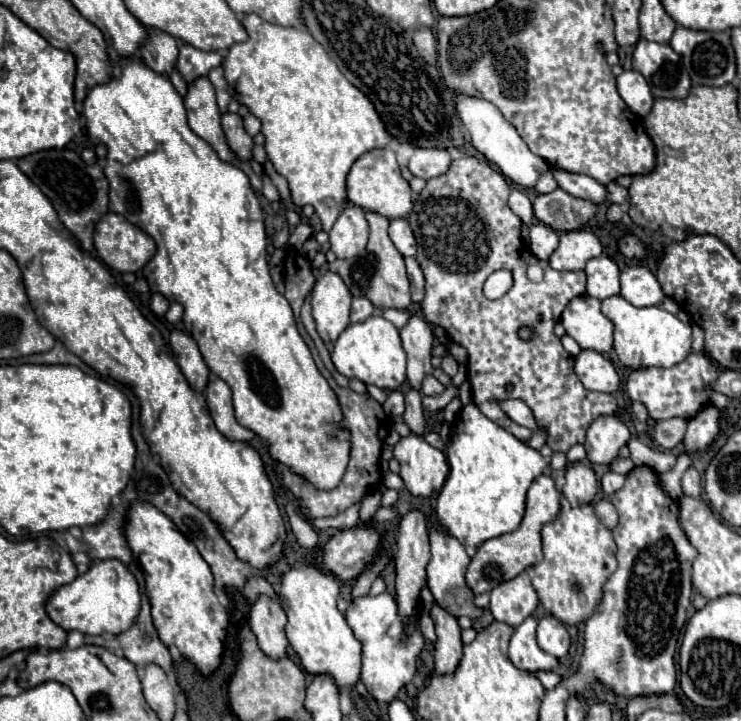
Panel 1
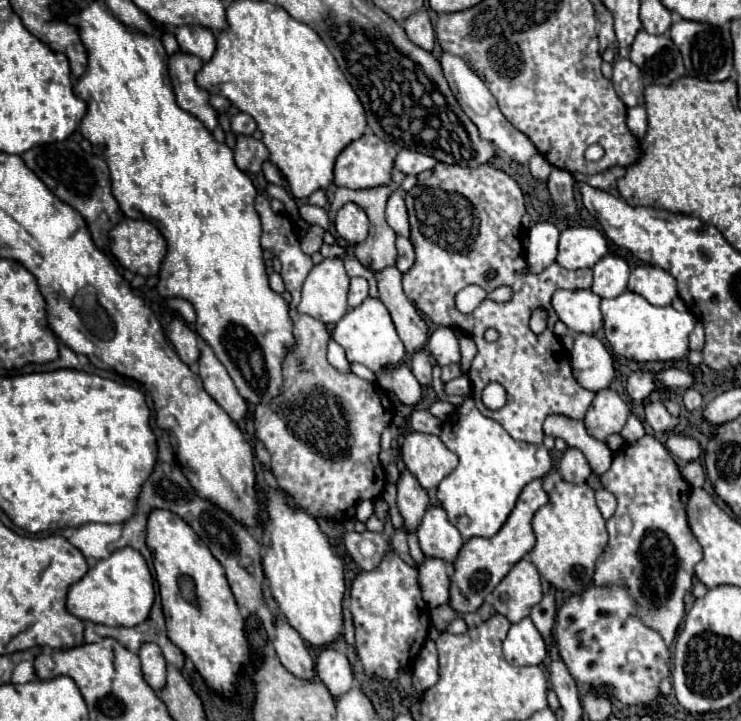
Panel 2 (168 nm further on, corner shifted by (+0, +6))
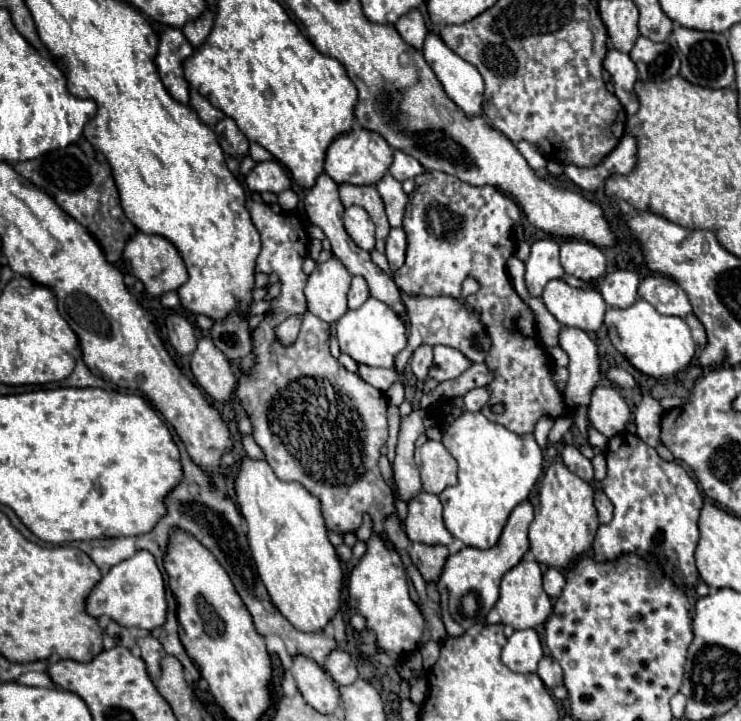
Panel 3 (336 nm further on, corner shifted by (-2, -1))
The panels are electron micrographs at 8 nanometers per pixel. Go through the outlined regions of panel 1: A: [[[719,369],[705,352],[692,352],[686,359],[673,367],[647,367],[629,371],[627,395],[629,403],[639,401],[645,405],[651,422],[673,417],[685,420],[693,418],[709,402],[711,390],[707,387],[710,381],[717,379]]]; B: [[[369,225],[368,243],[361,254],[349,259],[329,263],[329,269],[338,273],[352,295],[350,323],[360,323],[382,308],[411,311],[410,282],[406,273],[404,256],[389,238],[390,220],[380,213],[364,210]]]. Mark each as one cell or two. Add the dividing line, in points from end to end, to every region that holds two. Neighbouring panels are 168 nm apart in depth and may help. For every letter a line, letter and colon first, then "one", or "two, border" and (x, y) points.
A: one
B: two, border (352, 296), (364, 296), (377, 310)

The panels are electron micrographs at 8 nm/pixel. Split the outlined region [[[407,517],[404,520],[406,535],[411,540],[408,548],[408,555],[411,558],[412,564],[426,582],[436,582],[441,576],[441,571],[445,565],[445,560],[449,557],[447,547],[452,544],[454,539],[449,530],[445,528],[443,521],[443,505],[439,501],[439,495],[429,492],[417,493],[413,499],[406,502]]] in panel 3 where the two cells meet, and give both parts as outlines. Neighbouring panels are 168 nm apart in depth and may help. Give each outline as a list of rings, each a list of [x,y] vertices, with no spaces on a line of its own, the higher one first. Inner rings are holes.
[[[421,489],[421,492],[406,504],[407,517],[404,525],[411,544],[422,542],[422,544],[449,546],[453,543],[453,536],[445,528],[443,505],[439,501],[439,495]]]
[[[422,542],[410,544],[407,550],[410,560],[421,572],[420,574],[426,582],[436,582],[441,576],[445,560],[450,554],[447,547],[439,544],[422,544]]]

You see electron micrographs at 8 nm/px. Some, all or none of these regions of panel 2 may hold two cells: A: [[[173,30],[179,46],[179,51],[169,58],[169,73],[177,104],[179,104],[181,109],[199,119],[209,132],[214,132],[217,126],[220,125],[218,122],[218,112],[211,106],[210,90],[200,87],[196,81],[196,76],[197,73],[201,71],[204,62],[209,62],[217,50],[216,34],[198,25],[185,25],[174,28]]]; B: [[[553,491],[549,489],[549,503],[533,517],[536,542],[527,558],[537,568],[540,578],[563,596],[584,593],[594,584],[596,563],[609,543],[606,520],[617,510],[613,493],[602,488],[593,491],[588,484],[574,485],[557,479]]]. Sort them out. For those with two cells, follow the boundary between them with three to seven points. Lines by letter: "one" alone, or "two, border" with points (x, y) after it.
A: two, border (179, 50), (194, 54), (203, 62)
B: two, border (594, 491), (596, 507), (606, 519)

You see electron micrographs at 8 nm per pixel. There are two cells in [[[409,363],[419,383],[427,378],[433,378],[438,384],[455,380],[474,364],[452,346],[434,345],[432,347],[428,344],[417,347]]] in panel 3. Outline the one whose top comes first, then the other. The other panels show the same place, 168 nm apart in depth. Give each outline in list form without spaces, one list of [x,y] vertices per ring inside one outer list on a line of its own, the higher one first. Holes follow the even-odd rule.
[[[421,344],[417,347],[410,358],[410,368],[414,376],[417,377],[419,383],[422,383],[428,378],[429,368],[433,363],[434,351],[432,346]]]
[[[434,345],[433,351],[434,358],[429,368],[428,378],[433,378],[438,384],[455,380],[474,364],[452,346]]]

